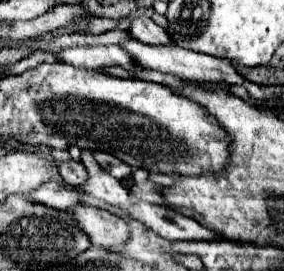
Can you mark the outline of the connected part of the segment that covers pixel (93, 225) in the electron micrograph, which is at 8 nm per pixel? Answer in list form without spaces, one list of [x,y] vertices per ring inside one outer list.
[[[78,205],[78,209],[70,209],[76,213],[76,221],[80,227],[88,233],[92,245],[102,245],[102,247],[122,247],[128,237],[130,229],[128,223],[104,209],[98,207],[88,207],[88,205]]]

